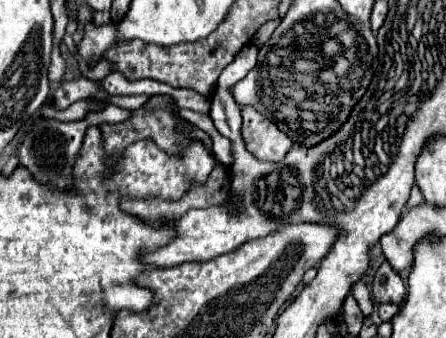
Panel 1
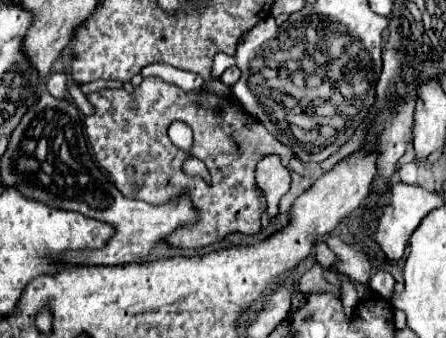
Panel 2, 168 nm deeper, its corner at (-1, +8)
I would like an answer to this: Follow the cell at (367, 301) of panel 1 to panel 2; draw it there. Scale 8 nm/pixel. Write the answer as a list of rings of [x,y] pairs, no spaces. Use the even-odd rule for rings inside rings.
[[[321,240],[321,244],[317,244],[315,250],[317,250],[317,262],[321,266],[335,266],[337,264],[337,260],[335,260],[337,256],[331,252],[331,248],[325,244],[325,240]]]

